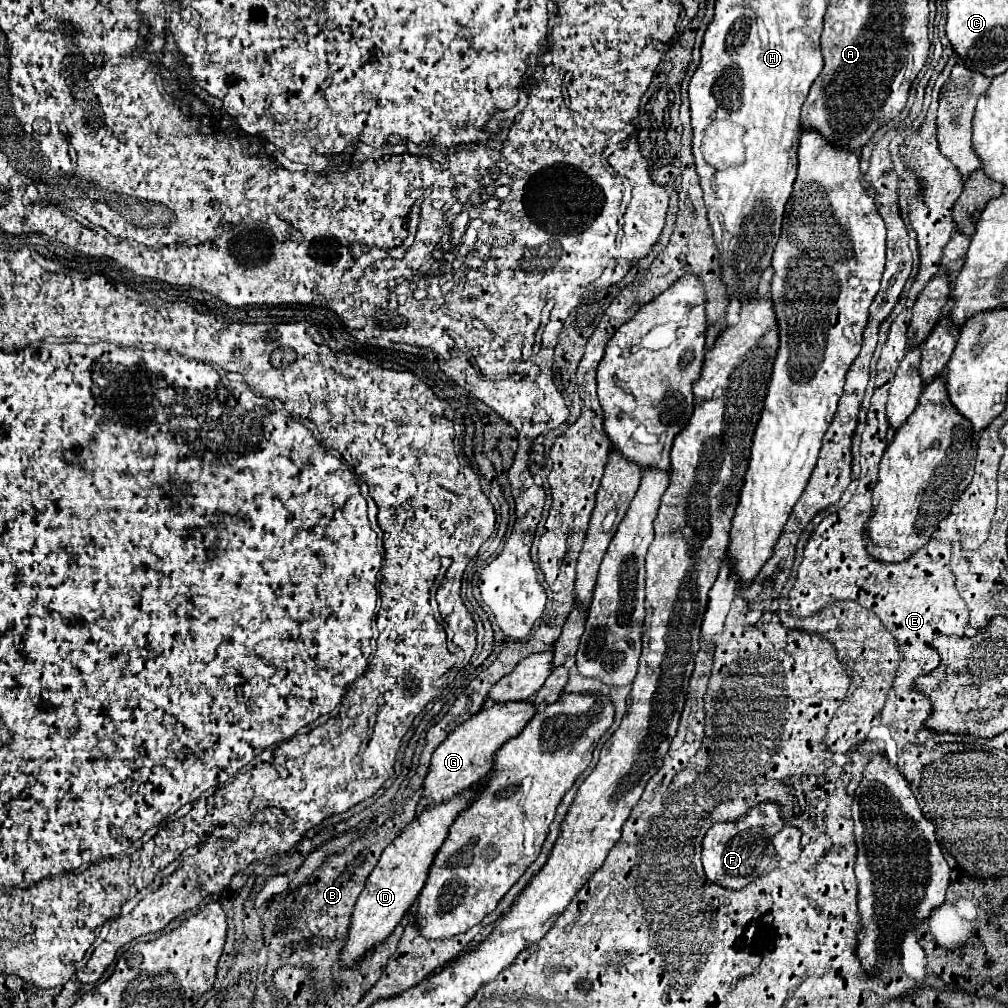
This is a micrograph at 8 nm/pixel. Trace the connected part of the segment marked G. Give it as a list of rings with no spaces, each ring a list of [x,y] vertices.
[[[525,701],[497,703],[489,709],[481,709],[479,713],[475,713],[475,717],[467,719],[453,733],[449,733],[447,739],[433,751],[429,771],[423,779],[421,799],[425,801],[425,807],[440,804],[446,801],[447,797],[453,797],[455,793],[463,793],[463,789],[469,789],[481,777],[485,777],[491,771],[495,751],[505,741],[519,735],[527,721],[533,717],[533,713],[535,707]]]

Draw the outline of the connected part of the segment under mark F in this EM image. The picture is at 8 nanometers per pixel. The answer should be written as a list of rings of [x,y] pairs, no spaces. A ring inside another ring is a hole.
[[[763,801],[733,821],[713,823],[703,839],[703,869],[707,879],[727,889],[743,889],[755,881],[775,857],[775,847],[771,841],[783,825],[781,803],[777,801]]]

